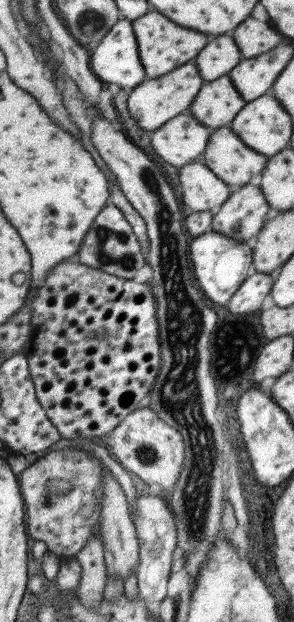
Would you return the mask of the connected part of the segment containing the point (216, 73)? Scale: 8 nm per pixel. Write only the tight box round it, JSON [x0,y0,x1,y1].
[194,36,241,82]

